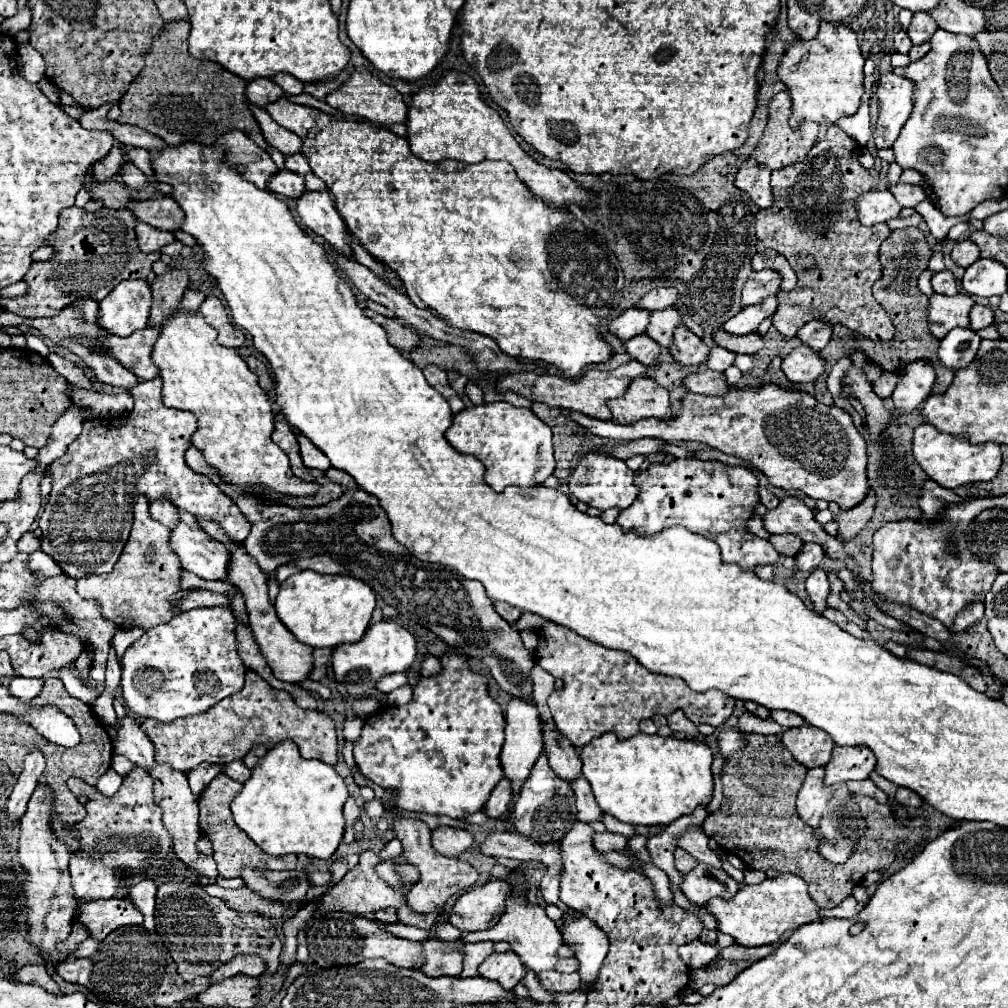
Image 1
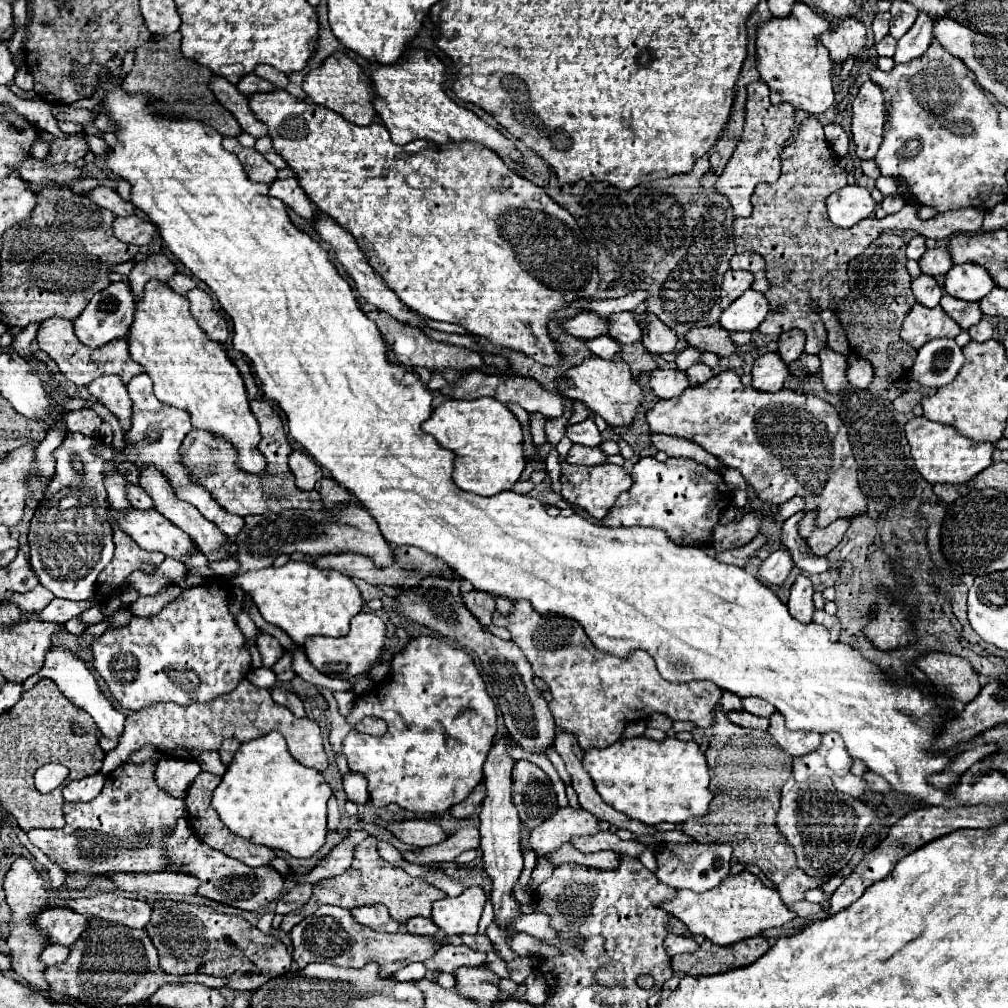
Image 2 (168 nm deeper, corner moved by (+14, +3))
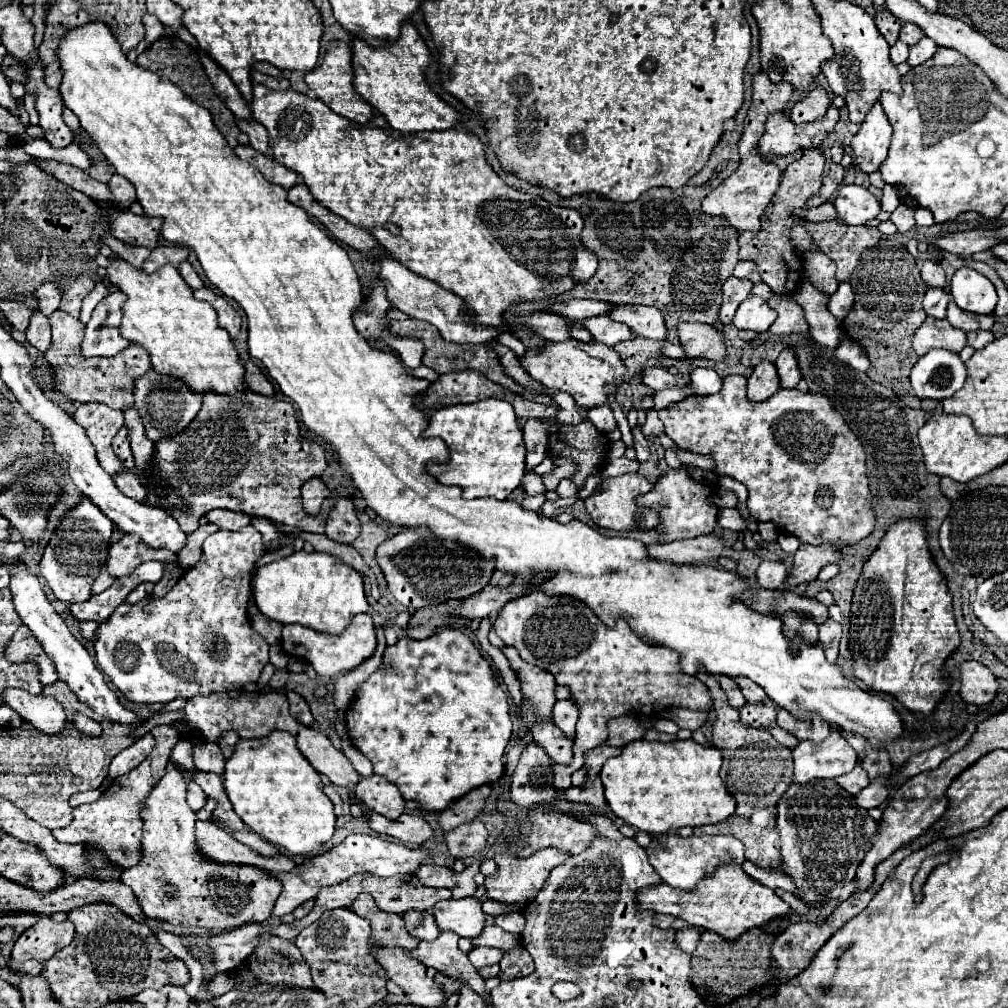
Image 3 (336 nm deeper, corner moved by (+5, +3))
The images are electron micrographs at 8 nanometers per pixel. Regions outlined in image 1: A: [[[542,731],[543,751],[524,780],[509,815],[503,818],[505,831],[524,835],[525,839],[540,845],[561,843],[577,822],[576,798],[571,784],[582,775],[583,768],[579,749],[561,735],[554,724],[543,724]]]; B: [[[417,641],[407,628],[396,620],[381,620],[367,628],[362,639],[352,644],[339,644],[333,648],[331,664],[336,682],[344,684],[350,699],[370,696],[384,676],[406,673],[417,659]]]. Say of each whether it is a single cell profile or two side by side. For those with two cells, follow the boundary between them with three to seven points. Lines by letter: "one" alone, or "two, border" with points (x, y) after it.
A: two, border (543, 751), (546, 753), (547, 763), (551, 769), (570, 785)
B: one

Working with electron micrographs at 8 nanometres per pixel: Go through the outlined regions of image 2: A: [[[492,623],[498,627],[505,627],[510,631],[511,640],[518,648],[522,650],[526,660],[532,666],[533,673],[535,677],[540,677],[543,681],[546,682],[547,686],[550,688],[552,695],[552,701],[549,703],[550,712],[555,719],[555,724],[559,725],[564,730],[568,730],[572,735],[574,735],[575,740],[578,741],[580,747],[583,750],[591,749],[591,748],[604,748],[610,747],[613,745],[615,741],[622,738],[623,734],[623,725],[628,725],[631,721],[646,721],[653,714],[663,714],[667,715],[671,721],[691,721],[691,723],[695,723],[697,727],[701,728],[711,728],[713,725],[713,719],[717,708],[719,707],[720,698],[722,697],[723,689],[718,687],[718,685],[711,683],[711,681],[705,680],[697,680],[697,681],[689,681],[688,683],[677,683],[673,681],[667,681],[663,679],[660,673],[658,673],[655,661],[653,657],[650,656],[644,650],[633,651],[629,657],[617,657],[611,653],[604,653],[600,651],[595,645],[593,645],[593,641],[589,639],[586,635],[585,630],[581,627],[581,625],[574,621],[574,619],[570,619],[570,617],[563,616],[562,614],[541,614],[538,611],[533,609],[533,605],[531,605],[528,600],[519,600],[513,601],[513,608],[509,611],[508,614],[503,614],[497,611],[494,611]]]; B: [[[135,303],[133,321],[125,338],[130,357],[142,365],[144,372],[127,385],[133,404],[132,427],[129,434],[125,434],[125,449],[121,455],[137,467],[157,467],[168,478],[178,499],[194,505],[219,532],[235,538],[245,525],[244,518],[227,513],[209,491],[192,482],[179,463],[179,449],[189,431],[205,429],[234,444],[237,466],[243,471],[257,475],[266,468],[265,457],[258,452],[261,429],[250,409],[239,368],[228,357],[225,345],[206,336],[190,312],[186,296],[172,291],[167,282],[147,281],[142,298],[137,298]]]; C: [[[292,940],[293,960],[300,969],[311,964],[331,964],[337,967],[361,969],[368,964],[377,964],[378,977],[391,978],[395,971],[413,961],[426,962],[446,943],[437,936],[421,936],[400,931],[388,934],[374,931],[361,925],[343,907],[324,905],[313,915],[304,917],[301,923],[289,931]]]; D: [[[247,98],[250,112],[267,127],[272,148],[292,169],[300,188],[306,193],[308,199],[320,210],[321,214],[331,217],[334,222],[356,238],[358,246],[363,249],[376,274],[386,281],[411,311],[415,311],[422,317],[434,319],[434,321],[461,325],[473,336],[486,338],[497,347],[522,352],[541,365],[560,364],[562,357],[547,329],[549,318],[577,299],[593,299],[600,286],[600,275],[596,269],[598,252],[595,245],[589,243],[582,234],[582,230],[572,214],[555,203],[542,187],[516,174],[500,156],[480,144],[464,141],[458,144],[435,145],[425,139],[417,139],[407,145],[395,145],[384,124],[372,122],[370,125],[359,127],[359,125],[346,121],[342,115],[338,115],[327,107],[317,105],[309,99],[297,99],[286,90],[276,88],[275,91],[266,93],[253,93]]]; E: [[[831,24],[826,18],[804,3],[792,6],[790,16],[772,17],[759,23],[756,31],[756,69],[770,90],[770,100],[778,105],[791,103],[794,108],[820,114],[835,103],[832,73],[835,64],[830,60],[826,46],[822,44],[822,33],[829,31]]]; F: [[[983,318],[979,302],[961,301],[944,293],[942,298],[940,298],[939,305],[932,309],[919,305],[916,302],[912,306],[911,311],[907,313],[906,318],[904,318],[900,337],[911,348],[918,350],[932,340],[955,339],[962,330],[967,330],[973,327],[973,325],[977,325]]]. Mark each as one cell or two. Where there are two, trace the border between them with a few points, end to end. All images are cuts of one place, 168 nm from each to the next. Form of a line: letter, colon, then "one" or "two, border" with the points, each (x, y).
A: one
B: two, border (143, 373), (151, 380), (153, 394), (159, 400), (184, 409), (189, 414), (193, 427)
C: one
D: one
E: one
F: two, border (939, 304), (950, 317), (962, 329)

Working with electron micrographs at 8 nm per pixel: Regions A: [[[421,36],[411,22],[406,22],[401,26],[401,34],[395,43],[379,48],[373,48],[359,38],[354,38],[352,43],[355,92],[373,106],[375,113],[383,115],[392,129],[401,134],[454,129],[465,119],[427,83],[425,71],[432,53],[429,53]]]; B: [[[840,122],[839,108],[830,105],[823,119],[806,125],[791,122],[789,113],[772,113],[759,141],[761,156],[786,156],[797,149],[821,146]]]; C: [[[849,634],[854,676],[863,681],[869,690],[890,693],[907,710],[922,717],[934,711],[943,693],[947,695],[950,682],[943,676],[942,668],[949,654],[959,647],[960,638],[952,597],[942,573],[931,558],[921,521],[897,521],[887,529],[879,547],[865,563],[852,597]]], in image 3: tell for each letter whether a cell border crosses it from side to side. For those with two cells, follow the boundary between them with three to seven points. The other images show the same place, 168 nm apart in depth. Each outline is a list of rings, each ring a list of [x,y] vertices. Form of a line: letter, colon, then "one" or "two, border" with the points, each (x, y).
A: one
B: one
C: one

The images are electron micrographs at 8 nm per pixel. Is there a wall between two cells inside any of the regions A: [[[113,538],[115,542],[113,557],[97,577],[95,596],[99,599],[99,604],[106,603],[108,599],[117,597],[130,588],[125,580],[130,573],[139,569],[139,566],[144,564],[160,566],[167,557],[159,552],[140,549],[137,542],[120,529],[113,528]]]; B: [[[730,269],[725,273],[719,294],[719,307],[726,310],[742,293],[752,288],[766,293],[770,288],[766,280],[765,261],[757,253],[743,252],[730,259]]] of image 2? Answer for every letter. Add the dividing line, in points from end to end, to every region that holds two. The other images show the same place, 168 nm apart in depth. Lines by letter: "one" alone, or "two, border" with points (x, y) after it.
A: one
B: two, border (730, 268), (747, 271), (753, 277), (751, 287)

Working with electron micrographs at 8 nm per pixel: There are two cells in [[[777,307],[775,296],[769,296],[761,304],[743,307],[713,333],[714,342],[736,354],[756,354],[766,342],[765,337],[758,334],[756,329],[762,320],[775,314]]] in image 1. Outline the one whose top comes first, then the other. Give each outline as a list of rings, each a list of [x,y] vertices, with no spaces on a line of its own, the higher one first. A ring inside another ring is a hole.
[[[769,296],[768,299],[763,300],[761,304],[740,309],[740,312],[737,312],[736,316],[723,322],[720,329],[724,330],[727,334],[739,336],[751,334],[756,332],[762,320],[775,314],[777,307],[777,298],[775,298],[775,296]]]
[[[719,329],[713,333],[714,342],[726,350],[731,350],[736,354],[756,354],[765,346],[765,337],[753,332],[744,336],[727,334]]]

